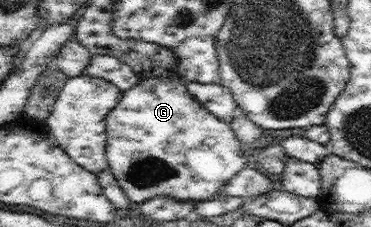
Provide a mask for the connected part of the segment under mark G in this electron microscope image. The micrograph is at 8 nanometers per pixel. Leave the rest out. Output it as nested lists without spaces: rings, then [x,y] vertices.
[[[178,74],[169,77],[152,78],[140,76],[138,82],[136,82],[132,88],[123,91],[122,98],[118,101],[118,104],[116,104],[111,112],[108,112],[105,131],[107,136],[105,155],[110,172],[115,176],[115,179],[122,187],[125,195],[135,206],[158,195],[169,196],[176,200],[191,200],[195,202],[208,200],[210,196],[218,196],[220,195],[222,187],[228,184],[228,181],[232,180],[232,178],[244,168],[244,164],[246,164],[247,161],[246,151],[242,147],[241,142],[236,138],[235,132],[230,128],[230,123],[220,120],[220,118],[208,112],[208,109],[204,108],[204,106],[188,92],[186,81]]]

